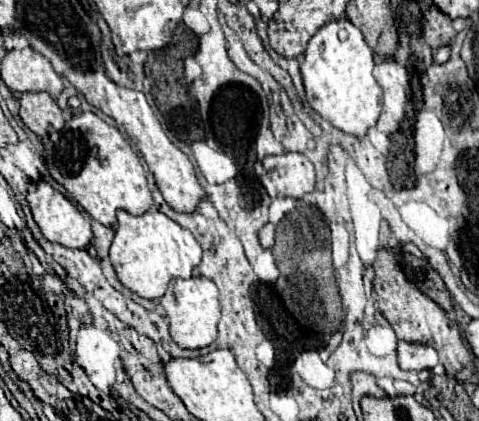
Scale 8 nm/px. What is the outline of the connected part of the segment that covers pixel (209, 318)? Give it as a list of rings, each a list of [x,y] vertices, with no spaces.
[[[198,276],[198,278],[174,278],[168,284],[166,294],[160,298],[160,304],[166,310],[170,322],[170,336],[172,340],[188,350],[198,350],[216,340],[216,326],[220,320],[220,298],[218,288],[212,280]]]

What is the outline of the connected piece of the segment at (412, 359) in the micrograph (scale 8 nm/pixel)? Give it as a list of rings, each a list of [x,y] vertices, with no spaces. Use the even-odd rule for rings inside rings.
[[[398,342],[398,364],[402,370],[432,370],[438,364],[438,354],[428,344]]]

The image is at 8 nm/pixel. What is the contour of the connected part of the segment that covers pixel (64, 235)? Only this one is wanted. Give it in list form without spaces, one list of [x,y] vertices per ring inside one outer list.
[[[40,180],[34,182],[26,194],[26,200],[30,204],[32,216],[36,220],[36,224],[40,226],[42,234],[54,242],[54,244],[62,244],[66,248],[86,248],[92,242],[92,228],[90,228],[90,220],[84,218],[84,214],[58,190],[54,190],[48,182]]]

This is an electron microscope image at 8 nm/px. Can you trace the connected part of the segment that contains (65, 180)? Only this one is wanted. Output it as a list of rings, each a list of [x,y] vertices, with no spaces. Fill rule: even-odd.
[[[94,112],[74,114],[60,132],[46,138],[44,150],[52,178],[62,184],[96,222],[114,228],[116,210],[122,208],[136,216],[150,210],[152,194],[136,152],[116,126],[106,124]]]

